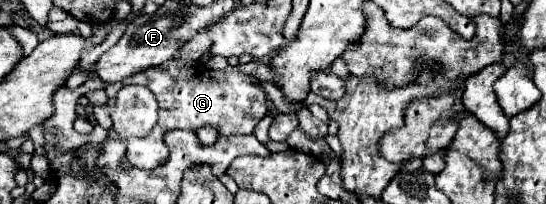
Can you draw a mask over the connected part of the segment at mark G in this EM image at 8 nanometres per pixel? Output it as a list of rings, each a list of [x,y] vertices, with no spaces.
[[[169,60],[159,68],[147,68],[147,72],[139,72],[139,76],[129,76],[127,80],[105,84],[107,98],[113,100],[119,88],[125,84],[141,84],[151,88],[159,104],[159,120],[155,128],[145,138],[133,138],[127,142],[127,162],[137,168],[151,170],[167,160],[169,150],[163,142],[163,134],[167,130],[199,130],[203,126],[217,128],[223,136],[231,134],[253,134],[257,122],[267,114],[267,98],[263,86],[253,82],[251,76],[239,74],[233,66],[225,70],[211,70],[205,66],[183,66],[179,60]]]

